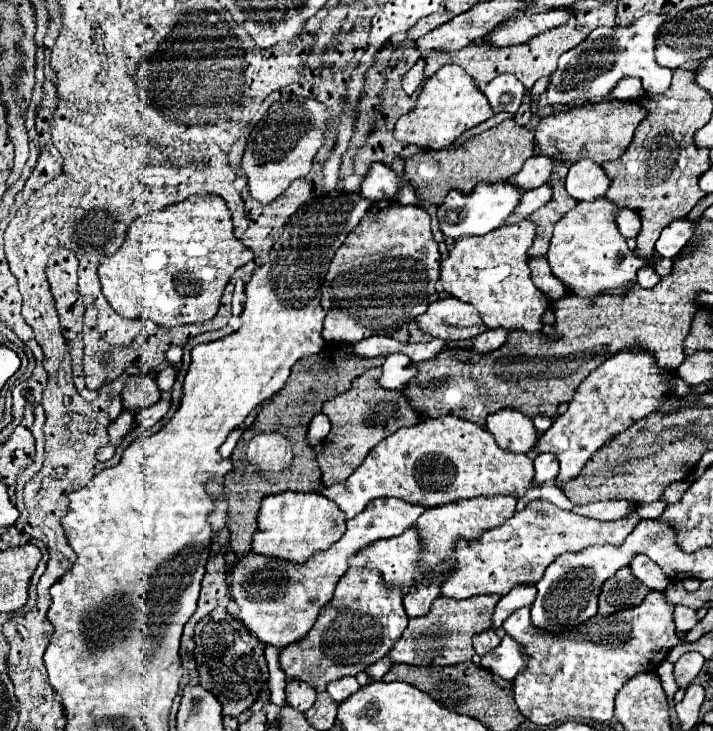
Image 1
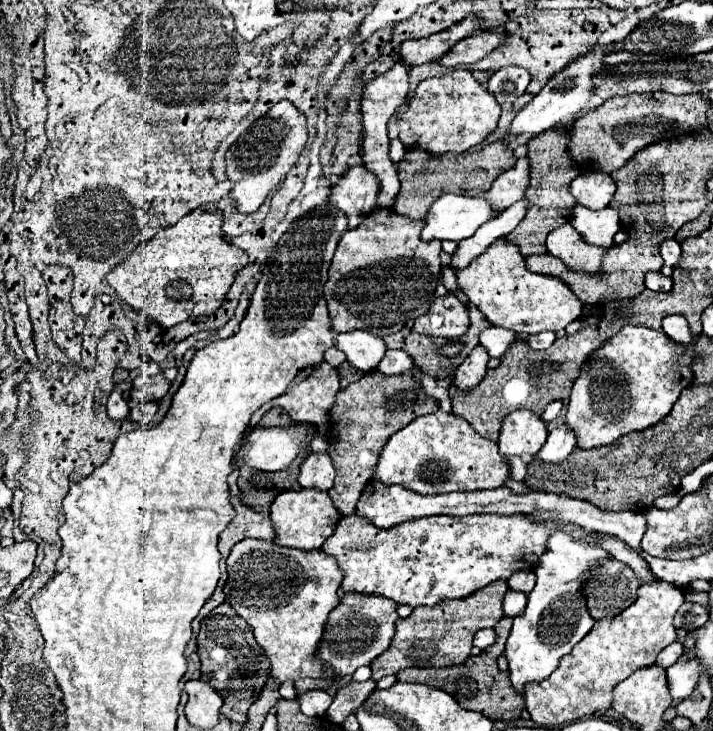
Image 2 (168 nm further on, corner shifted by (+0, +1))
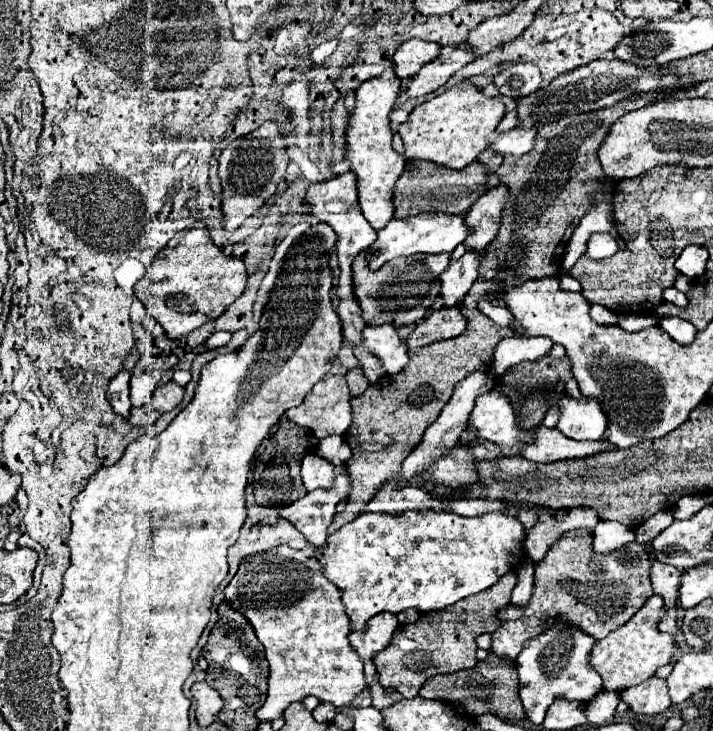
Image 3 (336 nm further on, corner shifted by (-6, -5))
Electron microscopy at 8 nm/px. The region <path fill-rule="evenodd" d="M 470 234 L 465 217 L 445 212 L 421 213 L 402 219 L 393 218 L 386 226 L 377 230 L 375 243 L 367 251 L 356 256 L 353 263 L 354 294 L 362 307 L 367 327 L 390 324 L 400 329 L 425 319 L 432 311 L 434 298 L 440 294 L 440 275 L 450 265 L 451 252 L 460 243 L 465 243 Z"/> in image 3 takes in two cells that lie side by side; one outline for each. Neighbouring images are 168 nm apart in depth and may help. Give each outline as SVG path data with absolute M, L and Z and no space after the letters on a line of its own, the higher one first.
M428 212L408 216L407 218L393 218L383 228L377 230L375 243L367 249L366 261L370 270L383 268L388 261L397 257L412 255L448 255L460 244L465 243L471 234L465 224L465 217L445 212Z
M364 251L354 259L353 288L367 327L390 324L400 329L425 319L432 311L434 298L440 294L440 275L450 265L451 256L445 253L397 257L373 271L368 266L366 255L367 251Z

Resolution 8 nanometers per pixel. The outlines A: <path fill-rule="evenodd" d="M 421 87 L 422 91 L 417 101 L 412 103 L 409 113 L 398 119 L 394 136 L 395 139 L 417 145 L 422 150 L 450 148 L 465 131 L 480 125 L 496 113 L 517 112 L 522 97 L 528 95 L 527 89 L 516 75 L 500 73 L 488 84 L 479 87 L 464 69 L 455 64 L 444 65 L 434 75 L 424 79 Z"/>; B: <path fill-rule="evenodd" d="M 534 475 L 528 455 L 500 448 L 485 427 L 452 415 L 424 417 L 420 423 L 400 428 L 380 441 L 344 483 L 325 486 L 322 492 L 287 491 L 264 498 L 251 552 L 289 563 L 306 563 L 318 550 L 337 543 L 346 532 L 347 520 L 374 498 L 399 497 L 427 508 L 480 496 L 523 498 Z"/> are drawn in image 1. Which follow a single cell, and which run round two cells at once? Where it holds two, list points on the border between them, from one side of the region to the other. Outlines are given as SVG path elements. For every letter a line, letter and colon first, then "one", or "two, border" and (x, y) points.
A: two, border (482, 87), (483, 95), (495, 113)
B: two, border (320, 494), (327, 496), (347, 519)

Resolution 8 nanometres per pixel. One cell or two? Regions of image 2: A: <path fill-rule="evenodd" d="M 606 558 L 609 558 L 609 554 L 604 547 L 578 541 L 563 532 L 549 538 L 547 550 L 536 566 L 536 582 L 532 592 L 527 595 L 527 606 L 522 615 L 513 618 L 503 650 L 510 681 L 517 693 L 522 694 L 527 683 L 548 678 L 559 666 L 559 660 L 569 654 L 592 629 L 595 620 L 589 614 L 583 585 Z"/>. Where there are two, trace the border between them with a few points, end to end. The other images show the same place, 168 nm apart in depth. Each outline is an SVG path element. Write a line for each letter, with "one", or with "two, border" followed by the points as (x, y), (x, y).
A: one

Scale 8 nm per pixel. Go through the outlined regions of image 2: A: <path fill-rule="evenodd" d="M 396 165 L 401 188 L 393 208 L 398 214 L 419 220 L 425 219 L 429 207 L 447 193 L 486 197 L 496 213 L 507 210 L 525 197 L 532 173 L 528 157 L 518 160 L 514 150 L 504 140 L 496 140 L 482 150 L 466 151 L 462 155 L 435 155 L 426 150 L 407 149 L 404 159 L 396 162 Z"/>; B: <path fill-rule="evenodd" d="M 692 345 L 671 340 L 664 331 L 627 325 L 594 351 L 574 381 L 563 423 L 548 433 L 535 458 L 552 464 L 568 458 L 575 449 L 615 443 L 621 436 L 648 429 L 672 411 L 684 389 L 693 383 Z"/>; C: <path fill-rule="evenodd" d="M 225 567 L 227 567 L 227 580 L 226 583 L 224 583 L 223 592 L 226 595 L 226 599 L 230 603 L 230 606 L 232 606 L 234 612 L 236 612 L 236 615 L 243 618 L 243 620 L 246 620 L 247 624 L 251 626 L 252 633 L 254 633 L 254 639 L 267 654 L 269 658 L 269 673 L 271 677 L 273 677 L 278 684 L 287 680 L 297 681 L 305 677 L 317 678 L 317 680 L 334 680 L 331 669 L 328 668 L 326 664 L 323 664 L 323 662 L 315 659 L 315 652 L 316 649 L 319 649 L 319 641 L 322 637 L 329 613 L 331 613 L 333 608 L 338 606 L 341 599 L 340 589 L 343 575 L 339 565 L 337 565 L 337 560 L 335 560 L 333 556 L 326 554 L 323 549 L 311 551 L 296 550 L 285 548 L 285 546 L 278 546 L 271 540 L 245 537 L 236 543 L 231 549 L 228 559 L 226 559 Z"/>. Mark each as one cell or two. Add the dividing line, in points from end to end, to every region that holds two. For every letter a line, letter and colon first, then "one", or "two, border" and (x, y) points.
A: two, border (518, 160), (491, 184), (483, 194), (484, 196)
B: two, border (562, 423), (565, 423), (574, 434), (575, 448)
C: one

